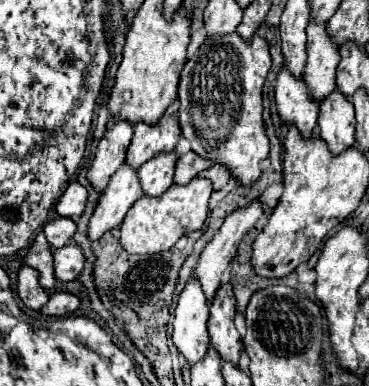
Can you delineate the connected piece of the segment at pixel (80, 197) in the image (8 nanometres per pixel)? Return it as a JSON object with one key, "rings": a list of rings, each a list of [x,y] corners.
{"rings":[[[72,180],[68,184],[68,188],[62,192],[62,196],[58,198],[54,210],[58,216],[64,216],[64,218],[78,218],[82,212],[84,212],[84,206],[86,206],[86,198],[88,198],[88,192],[84,186],[80,186],[76,180]]]}

